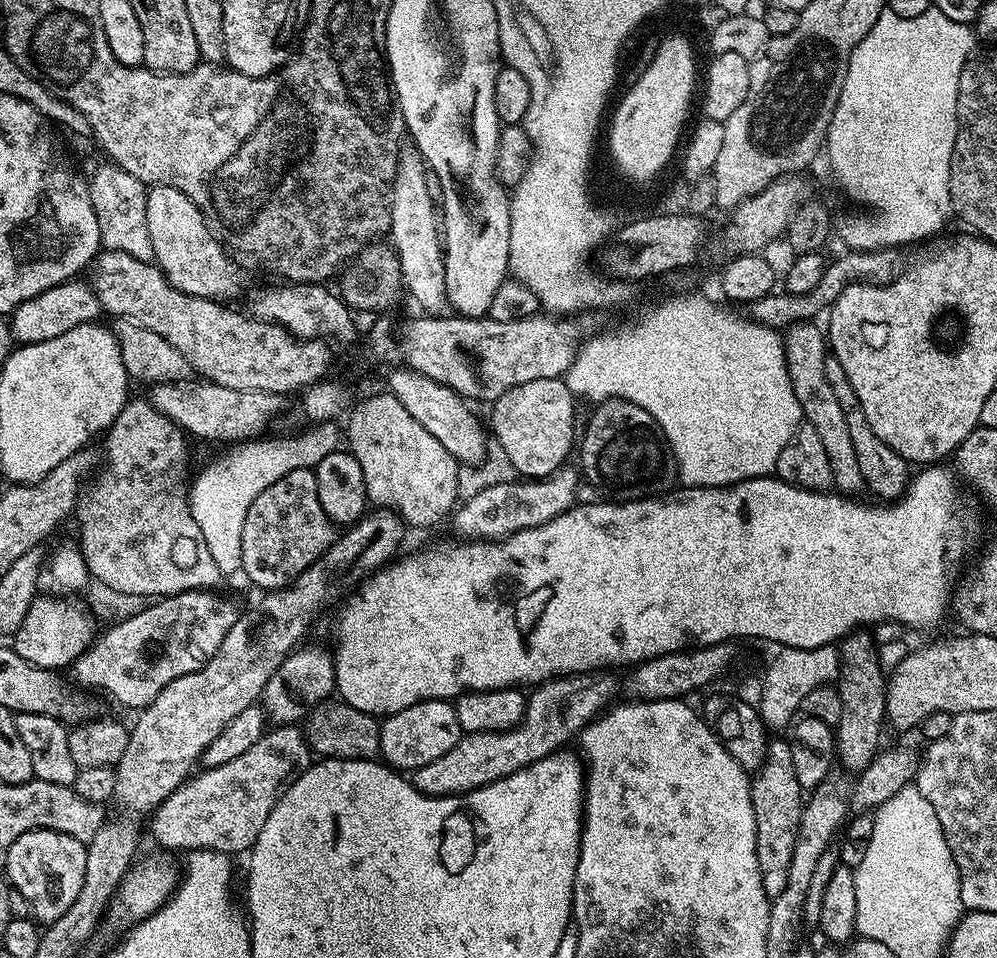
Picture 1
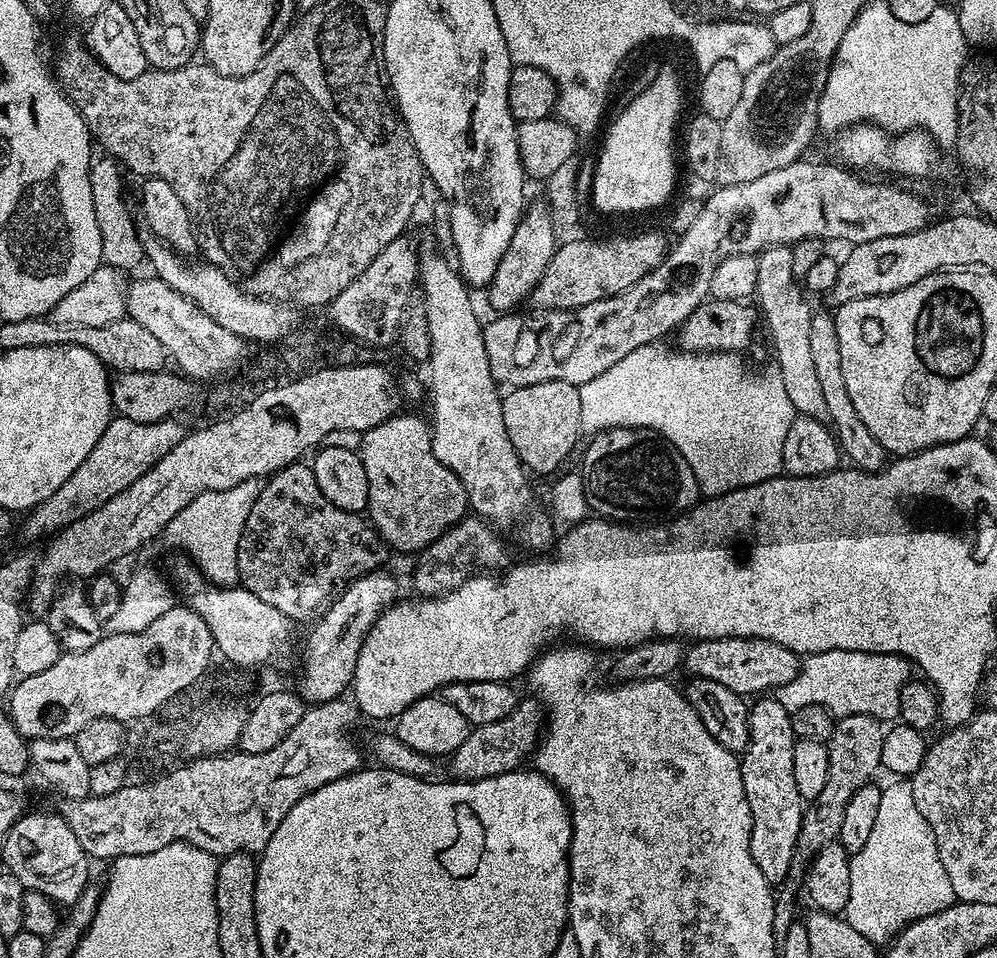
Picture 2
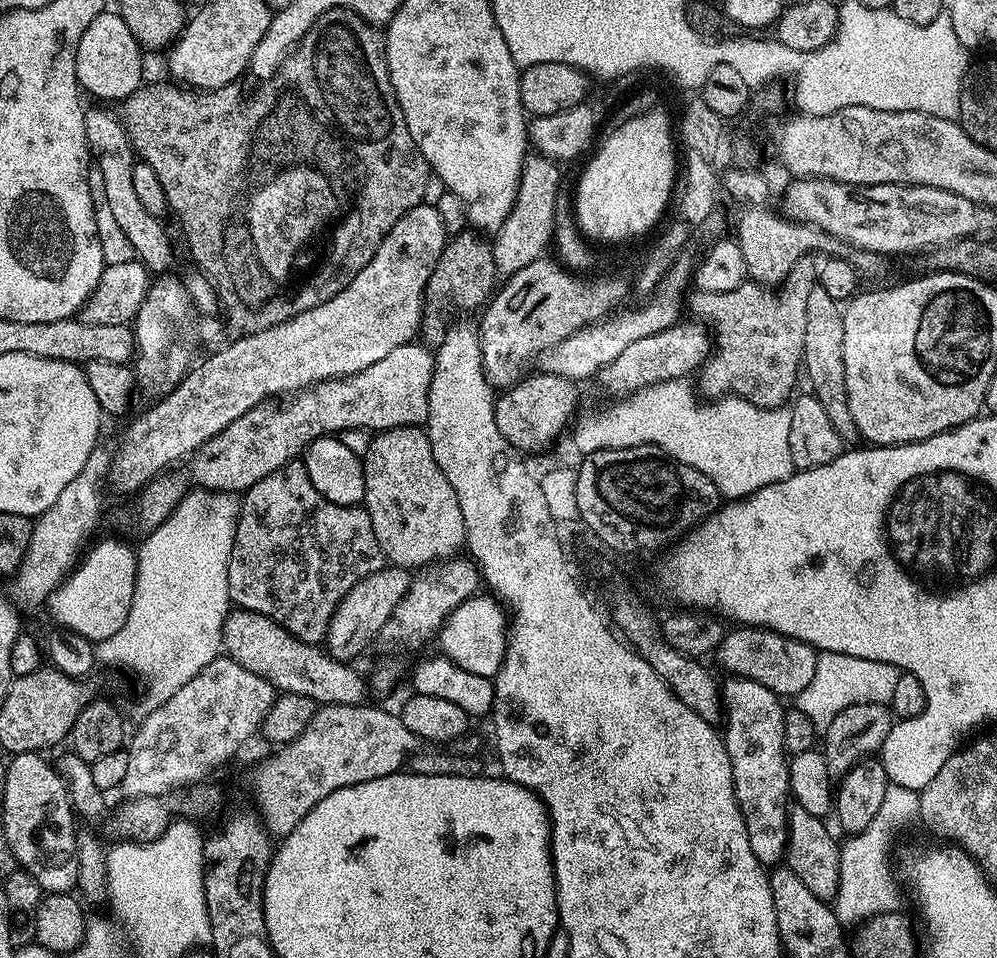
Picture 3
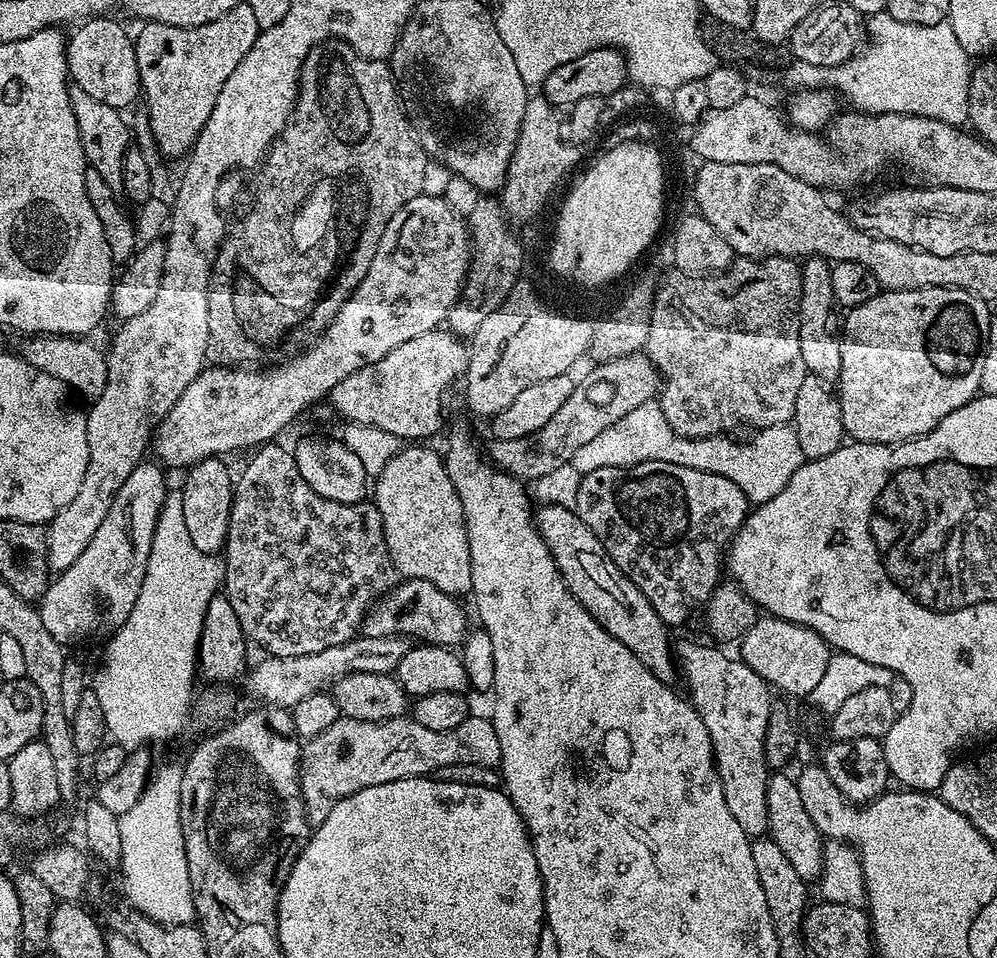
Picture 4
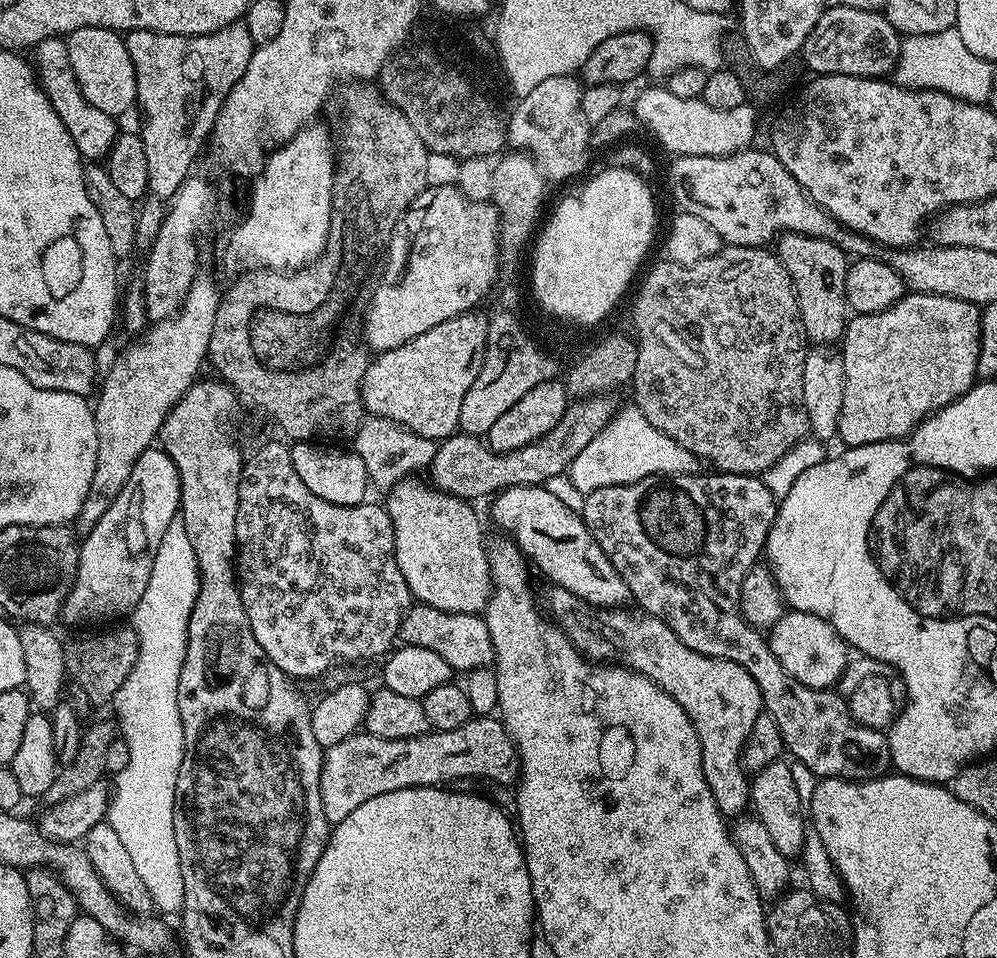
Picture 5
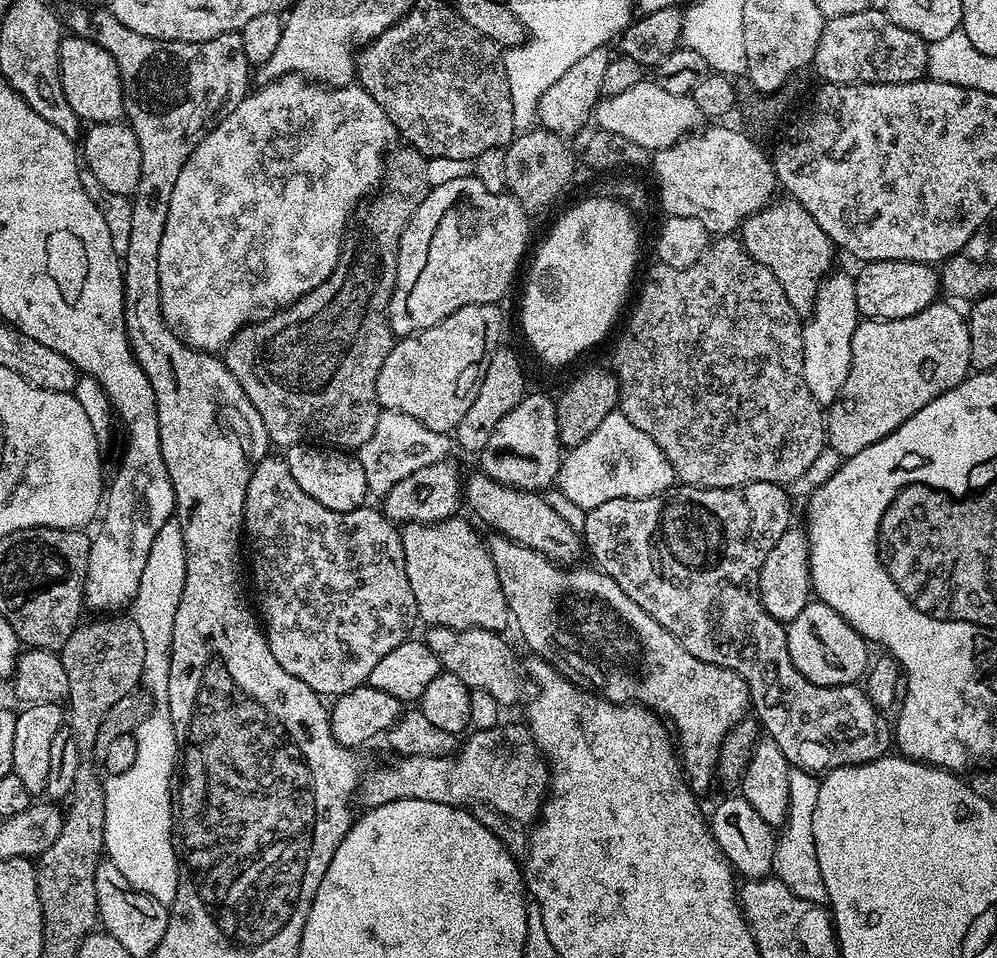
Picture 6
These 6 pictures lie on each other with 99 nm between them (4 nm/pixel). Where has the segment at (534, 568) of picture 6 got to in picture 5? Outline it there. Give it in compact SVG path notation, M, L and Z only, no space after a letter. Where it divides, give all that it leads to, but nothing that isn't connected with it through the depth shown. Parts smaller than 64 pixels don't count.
M555 586L549 589L547 611L580 655L593 662L612 662L618 658L623 667L650 678L686 710L702 748L702 774L706 774L706 786L710 786L718 810L726 818L743 817L750 804L750 776L744 770L742 759L744 743L764 711L758 682L738 662L710 658L698 654L698 650L690 650L658 618L639 610L627 612L624 606L596 607L569 590Z

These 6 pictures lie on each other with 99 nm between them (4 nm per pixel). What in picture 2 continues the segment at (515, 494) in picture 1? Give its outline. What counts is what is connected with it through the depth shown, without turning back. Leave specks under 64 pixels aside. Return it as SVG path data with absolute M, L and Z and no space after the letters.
M468 514L454 527L447 528L437 540L420 549L415 557L416 569L412 572L412 588L420 592L416 594L424 598L439 598L450 590L463 587L474 575L485 570L499 569L505 563L504 544L496 537L492 528L495 527L489 521L482 520L475 514Z

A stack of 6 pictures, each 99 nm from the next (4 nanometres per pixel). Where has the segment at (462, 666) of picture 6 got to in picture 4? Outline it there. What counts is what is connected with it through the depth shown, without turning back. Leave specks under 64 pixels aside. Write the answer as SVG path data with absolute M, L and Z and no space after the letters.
M401 579L392 591L380 597L364 616L363 635L370 638L401 635L405 638L420 636L423 643L436 644L439 648L455 649L465 643L470 631L468 616L461 601L425 580Z

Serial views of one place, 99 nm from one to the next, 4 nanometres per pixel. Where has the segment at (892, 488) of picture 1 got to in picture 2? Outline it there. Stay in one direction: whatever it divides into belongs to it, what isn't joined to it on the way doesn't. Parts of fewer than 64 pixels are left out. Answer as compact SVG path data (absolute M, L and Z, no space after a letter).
M813 311L810 318L810 351L818 379L822 381L822 394L826 397L826 410L830 427L840 445L840 451L848 456L853 465L862 472L878 472L889 463L890 453L866 430L862 418L858 418L858 410L854 410L854 402L850 402L850 394L846 394L846 378L842 375L842 349L838 346L838 330L836 317L831 311Z

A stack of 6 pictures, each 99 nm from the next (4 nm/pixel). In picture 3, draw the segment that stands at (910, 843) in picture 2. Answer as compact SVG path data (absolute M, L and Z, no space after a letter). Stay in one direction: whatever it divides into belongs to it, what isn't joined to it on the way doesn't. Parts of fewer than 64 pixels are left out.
M889 783L886 798L882 801L874 822L866 830L847 837L840 844L840 869L838 870L838 890L836 899L831 901L832 911L840 919L841 925L859 925L871 916L883 912L894 912L901 907L900 892L888 873L888 847L892 844L892 835L899 824L908 824L917 819L920 811L920 794L906 790L906 786Z

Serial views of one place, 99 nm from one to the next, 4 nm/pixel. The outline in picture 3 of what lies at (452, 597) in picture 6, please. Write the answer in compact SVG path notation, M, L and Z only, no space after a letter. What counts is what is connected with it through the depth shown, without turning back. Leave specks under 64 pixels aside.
M423 427L388 428L375 433L369 439L368 450L362 459L366 478L362 504L368 509L370 522L374 526L374 538L378 538L378 546L384 551L385 561L389 565L419 570L453 559L459 553L456 551L465 547L462 506L458 506L458 494L454 494L454 486L446 482L446 474L438 470L438 462L434 462L428 434Z

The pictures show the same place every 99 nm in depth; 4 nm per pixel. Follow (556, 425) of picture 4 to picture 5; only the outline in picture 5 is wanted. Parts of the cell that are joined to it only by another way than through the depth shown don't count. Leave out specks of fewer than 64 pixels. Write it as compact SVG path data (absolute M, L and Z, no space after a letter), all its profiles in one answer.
M601 394L573 399L562 418L558 418L558 426L554 426L554 430L518 450L494 452L481 437L448 436L437 443L430 465L431 483L441 492L449 492L459 500L469 502L476 502L479 496L491 497L514 486L547 485L565 475L574 458L578 458L578 454L582 454L582 450L586 450L586 446L590 446L590 442L594 442L594 438L598 438L601 430L612 421L618 411L614 397Z

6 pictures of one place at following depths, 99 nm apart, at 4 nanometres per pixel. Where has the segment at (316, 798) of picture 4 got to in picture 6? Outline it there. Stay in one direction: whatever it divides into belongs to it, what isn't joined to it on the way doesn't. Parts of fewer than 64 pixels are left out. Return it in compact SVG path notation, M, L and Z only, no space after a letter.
M523 723L516 724L505 732L502 729L500 726L475 729L467 737L469 740L465 744L463 741L451 756L400 756L389 768L380 768L363 777L358 788L358 800L364 803L365 809L377 808L395 800L425 800L457 806L468 806L471 805L471 800L477 800L480 804L497 808L504 815L501 817L509 821L523 826L531 825L539 817L548 795L548 762Z

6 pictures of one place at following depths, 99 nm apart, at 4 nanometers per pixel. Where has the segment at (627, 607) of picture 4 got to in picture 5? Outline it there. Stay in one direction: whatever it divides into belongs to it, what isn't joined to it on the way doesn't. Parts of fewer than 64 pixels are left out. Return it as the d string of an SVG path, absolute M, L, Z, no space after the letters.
M531 484L514 486L495 493L492 520L500 524L507 539L516 543L521 552L555 587L569 590L578 598L596 607L623 607L630 599L629 587L614 569L597 539L590 534L583 517L562 502L559 491Z

